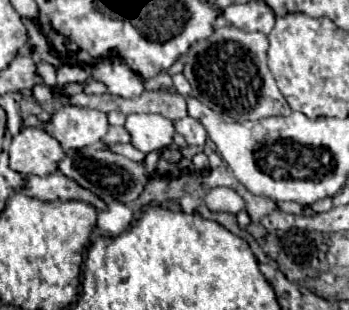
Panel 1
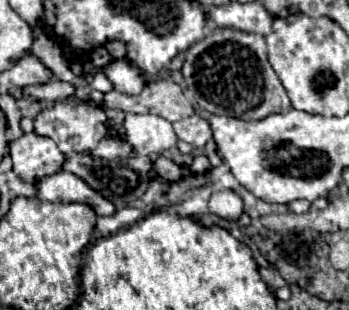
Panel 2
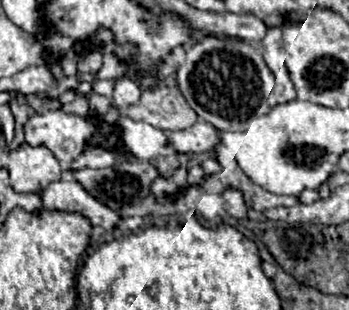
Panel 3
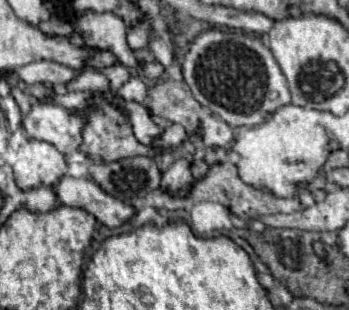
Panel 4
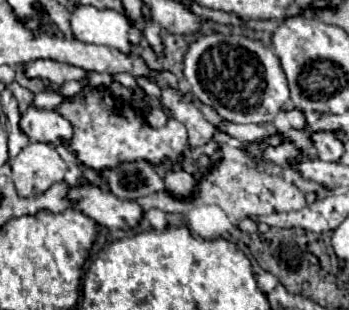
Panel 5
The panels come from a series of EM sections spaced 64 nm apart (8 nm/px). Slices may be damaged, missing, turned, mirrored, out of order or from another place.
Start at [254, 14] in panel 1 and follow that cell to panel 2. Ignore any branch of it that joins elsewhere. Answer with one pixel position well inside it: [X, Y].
[244, 17]

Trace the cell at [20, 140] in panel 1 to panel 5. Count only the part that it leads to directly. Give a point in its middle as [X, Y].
[39, 165]

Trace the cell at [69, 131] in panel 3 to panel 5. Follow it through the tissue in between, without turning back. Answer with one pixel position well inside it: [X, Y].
[43, 126]

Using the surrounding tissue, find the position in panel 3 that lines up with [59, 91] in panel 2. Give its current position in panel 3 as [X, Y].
[54, 98]

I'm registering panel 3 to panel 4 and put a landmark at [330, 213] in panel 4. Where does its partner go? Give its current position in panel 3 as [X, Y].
[335, 206]

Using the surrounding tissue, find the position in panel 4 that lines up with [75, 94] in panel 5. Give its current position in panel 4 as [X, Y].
[75, 94]

